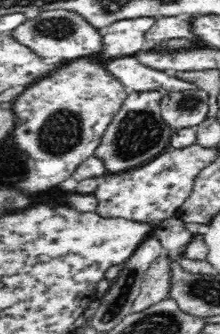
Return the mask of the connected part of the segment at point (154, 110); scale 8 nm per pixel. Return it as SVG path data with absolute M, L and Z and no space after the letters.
M159 91L130 92L128 94L94 151L94 156L104 163L107 173L121 173L121 171L127 171L133 167L141 167L141 165L153 161L159 153L167 151L173 130L163 121L161 97L163 94Z

